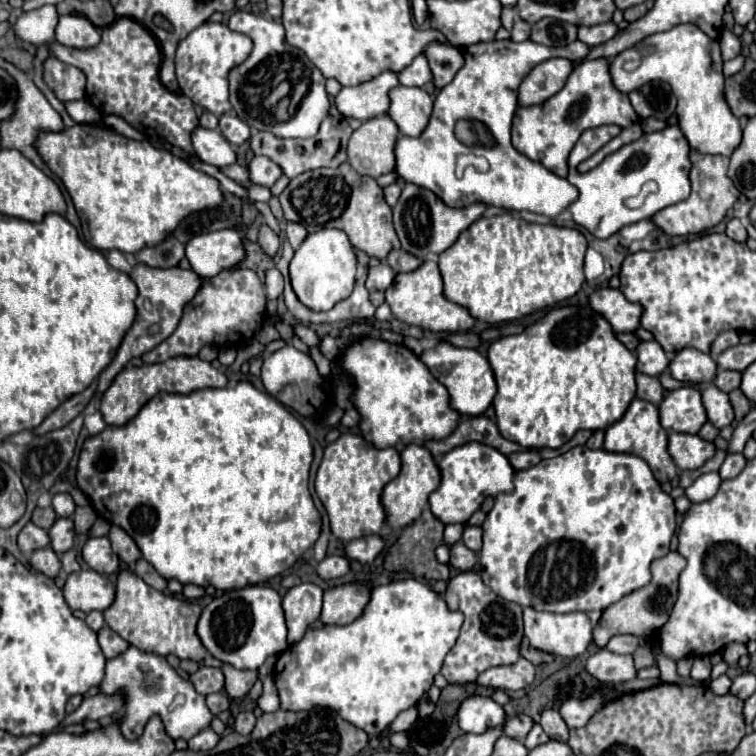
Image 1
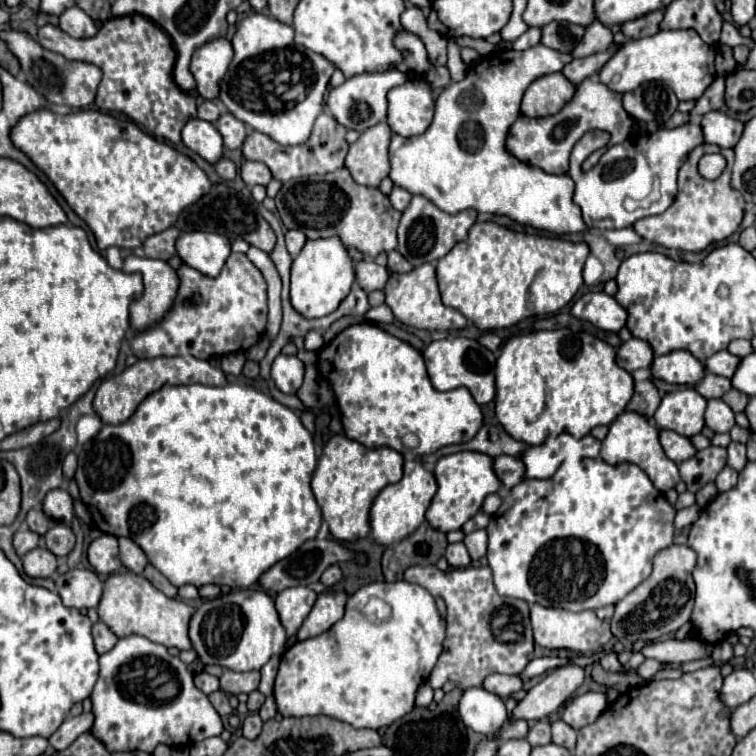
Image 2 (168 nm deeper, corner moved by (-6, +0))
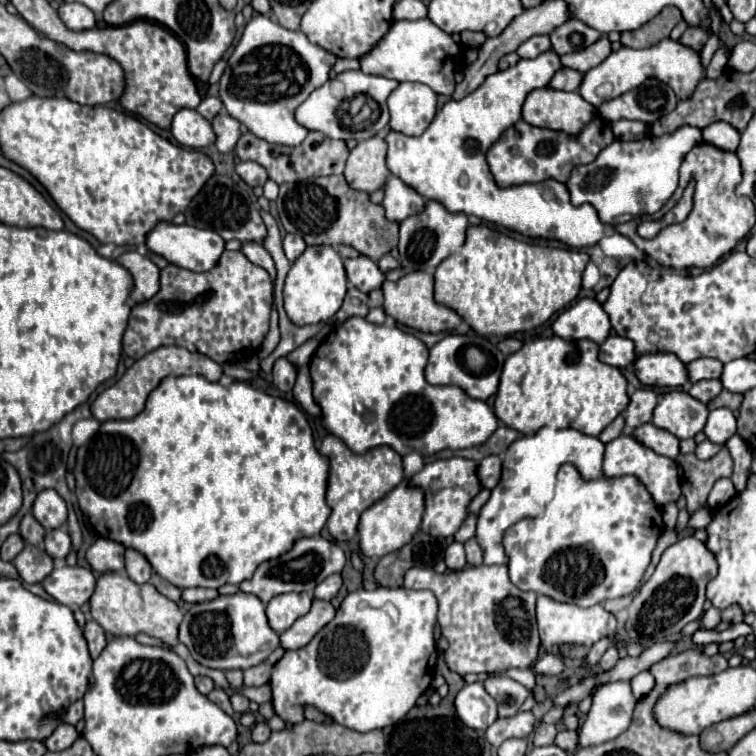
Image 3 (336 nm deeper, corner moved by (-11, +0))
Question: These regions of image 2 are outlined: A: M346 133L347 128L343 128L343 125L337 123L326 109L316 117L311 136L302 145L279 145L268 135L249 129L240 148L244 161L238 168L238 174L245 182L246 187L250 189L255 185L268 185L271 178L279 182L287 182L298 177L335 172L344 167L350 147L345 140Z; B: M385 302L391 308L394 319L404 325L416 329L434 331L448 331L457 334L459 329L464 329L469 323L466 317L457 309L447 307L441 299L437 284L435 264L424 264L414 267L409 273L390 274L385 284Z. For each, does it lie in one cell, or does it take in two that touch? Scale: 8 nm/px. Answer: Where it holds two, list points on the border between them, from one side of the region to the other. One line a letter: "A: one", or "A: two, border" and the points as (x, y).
A: two, border (244, 160), (250, 159), (262, 162), (270, 170), (272, 177)
B: one

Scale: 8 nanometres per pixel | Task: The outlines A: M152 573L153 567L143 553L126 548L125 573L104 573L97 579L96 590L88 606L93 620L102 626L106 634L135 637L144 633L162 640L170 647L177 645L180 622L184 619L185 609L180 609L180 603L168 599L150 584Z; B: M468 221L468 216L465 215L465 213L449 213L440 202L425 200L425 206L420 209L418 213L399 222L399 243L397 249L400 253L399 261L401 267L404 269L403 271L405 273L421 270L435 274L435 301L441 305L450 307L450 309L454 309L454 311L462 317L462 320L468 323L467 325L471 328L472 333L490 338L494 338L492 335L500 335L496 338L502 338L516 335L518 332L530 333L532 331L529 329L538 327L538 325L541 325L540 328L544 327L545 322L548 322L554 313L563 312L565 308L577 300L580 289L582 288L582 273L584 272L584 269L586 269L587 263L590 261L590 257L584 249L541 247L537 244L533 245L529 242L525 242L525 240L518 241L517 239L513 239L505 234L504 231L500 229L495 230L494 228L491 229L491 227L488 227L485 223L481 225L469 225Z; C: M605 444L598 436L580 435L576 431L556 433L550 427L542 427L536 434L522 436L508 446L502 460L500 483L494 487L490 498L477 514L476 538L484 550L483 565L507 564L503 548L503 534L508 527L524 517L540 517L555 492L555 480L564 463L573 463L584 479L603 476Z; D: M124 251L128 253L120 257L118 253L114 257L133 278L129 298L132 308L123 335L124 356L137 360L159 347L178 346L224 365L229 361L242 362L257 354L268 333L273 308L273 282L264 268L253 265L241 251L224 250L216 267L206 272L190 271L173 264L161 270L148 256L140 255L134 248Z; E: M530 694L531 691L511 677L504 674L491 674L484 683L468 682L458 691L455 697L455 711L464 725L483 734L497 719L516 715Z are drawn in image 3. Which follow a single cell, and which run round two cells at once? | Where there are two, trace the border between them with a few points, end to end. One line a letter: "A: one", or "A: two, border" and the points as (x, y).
A: two, border (125, 573), (138, 583), (148, 582)
B: two, border (469, 225), (465, 230), (464, 240), (461, 245), (435, 267), (435, 273)
C: one
D: two, border (161, 270), (159, 273), (159, 289), (146, 300), (132, 305)
E: two, border (483, 683), (483, 687), (497, 705), (499, 717)

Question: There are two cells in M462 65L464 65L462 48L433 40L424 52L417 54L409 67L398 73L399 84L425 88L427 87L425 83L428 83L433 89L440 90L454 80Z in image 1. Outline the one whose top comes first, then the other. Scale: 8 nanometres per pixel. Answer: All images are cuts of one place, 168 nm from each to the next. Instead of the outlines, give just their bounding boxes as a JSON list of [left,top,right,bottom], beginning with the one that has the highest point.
[[424,40,464,89],[398,52,432,88]]

